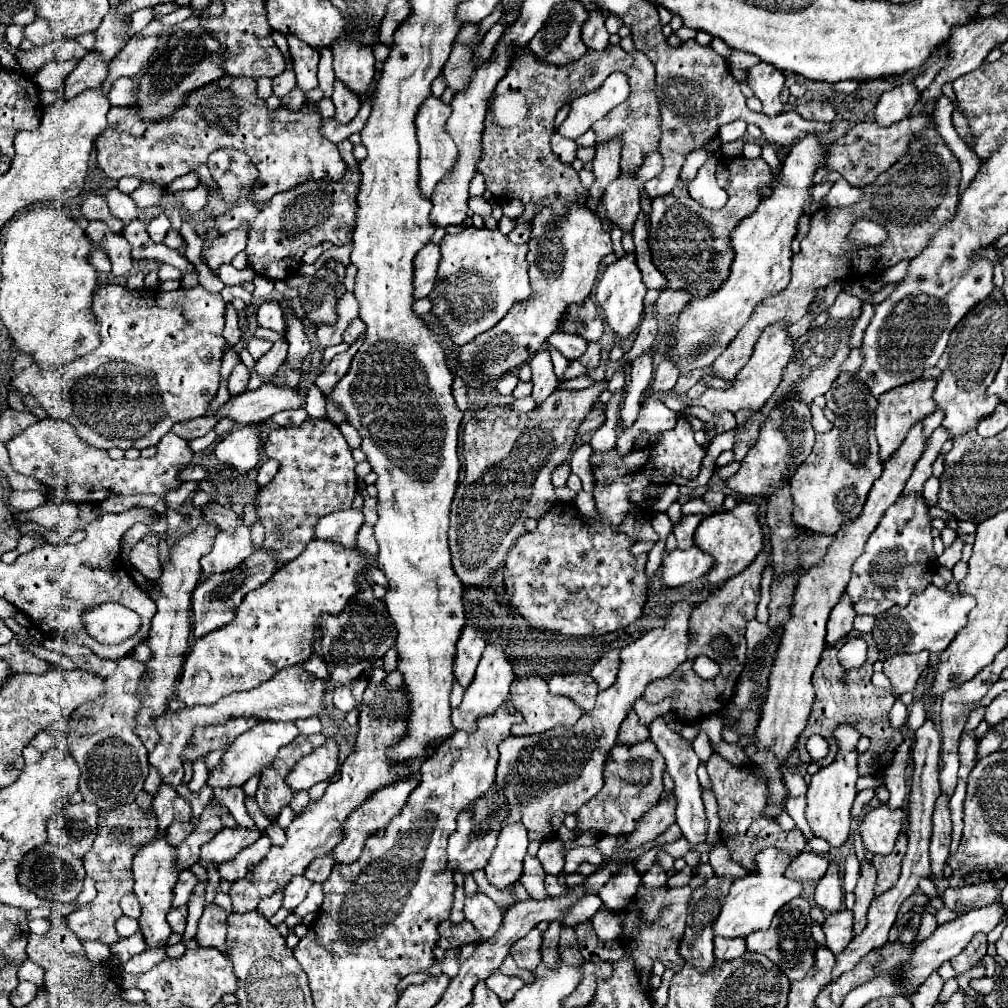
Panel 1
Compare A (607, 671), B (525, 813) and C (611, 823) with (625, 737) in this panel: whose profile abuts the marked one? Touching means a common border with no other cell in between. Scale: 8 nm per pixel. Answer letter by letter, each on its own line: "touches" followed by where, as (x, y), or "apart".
A: apart
B: touches (621, 723)
C: touches (633, 743)

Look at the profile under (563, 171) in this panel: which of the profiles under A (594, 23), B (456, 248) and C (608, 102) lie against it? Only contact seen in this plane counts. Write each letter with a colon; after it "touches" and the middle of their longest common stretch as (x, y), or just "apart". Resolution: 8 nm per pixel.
A: touches (597, 49)
B: touches (513, 241)
C: touches (600, 87)

